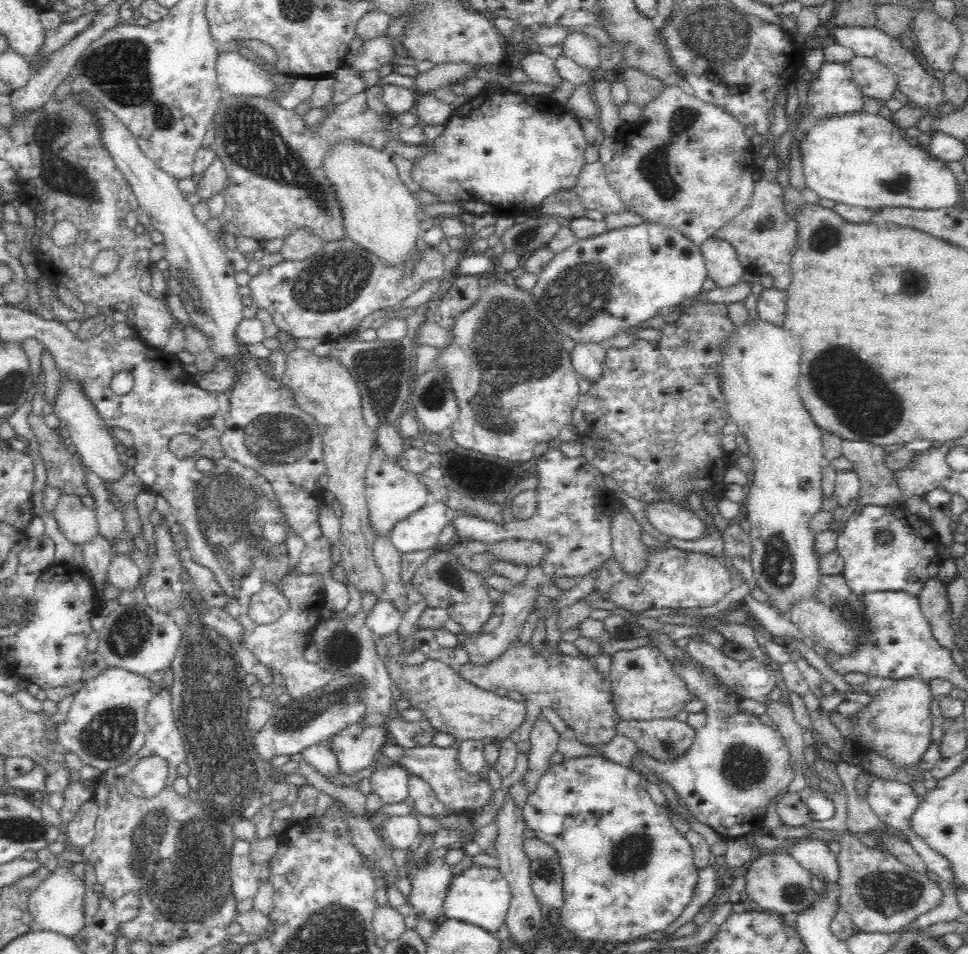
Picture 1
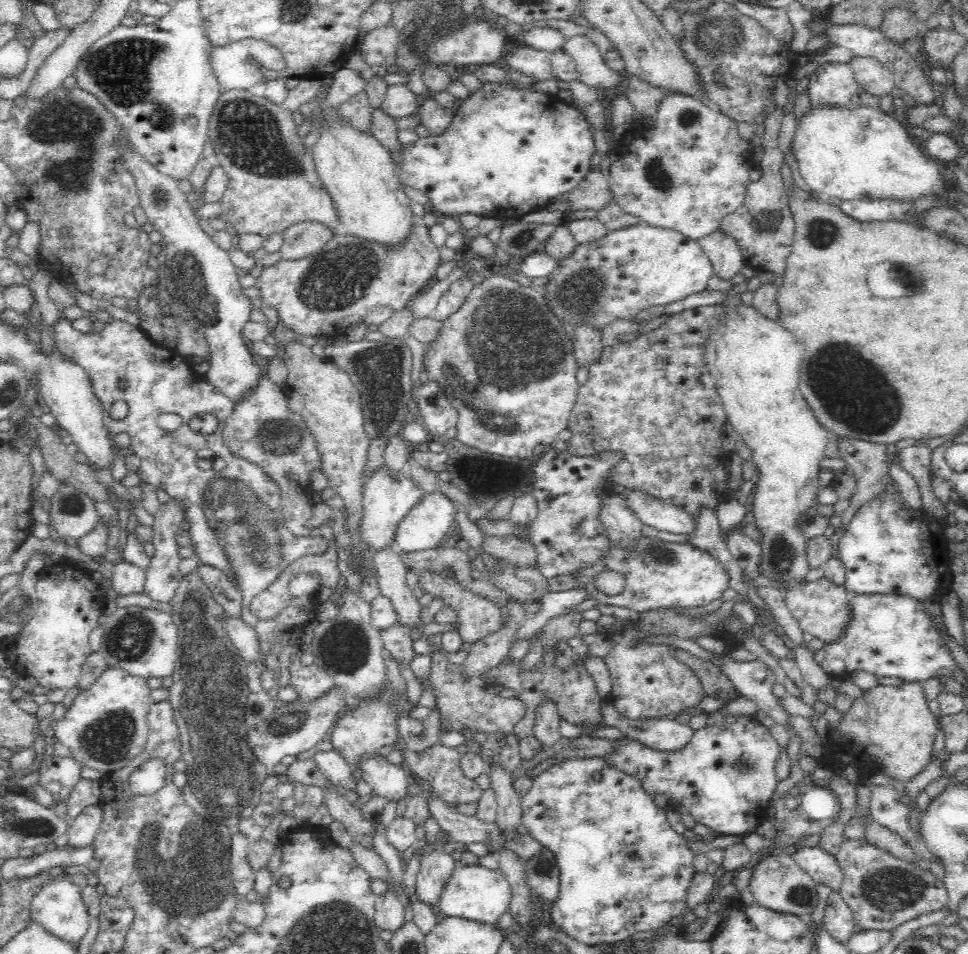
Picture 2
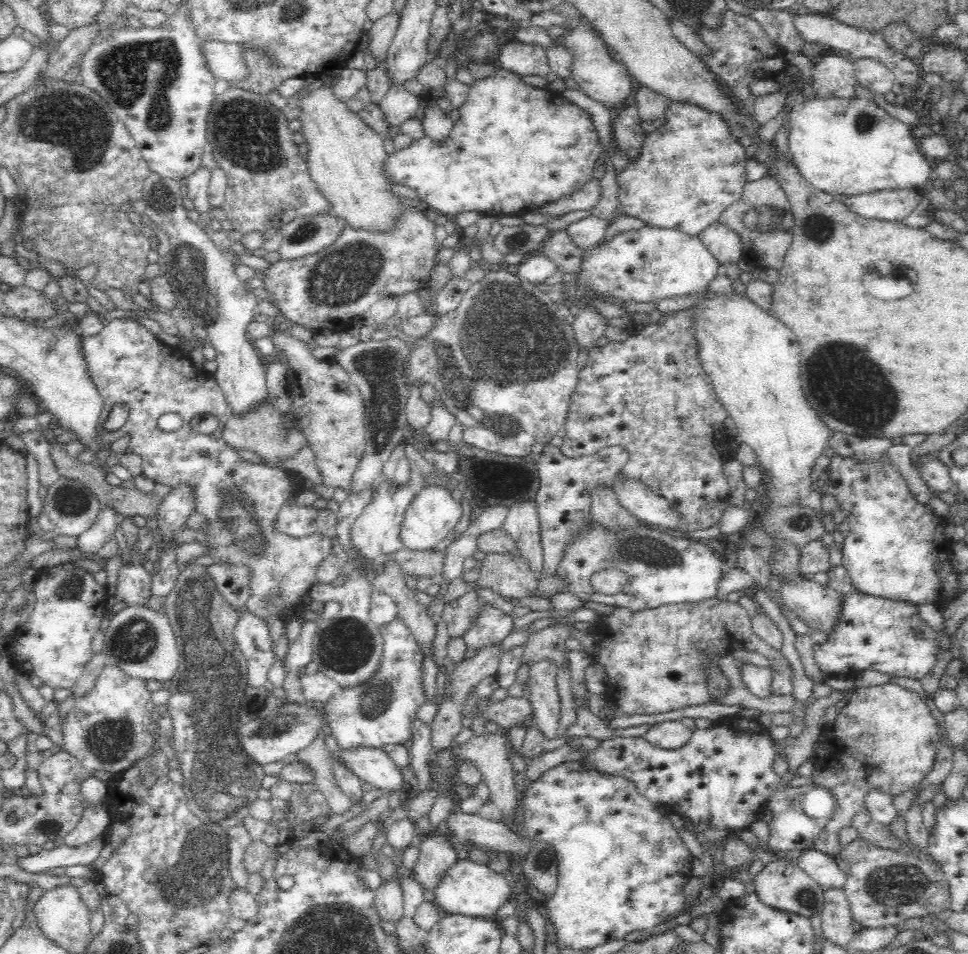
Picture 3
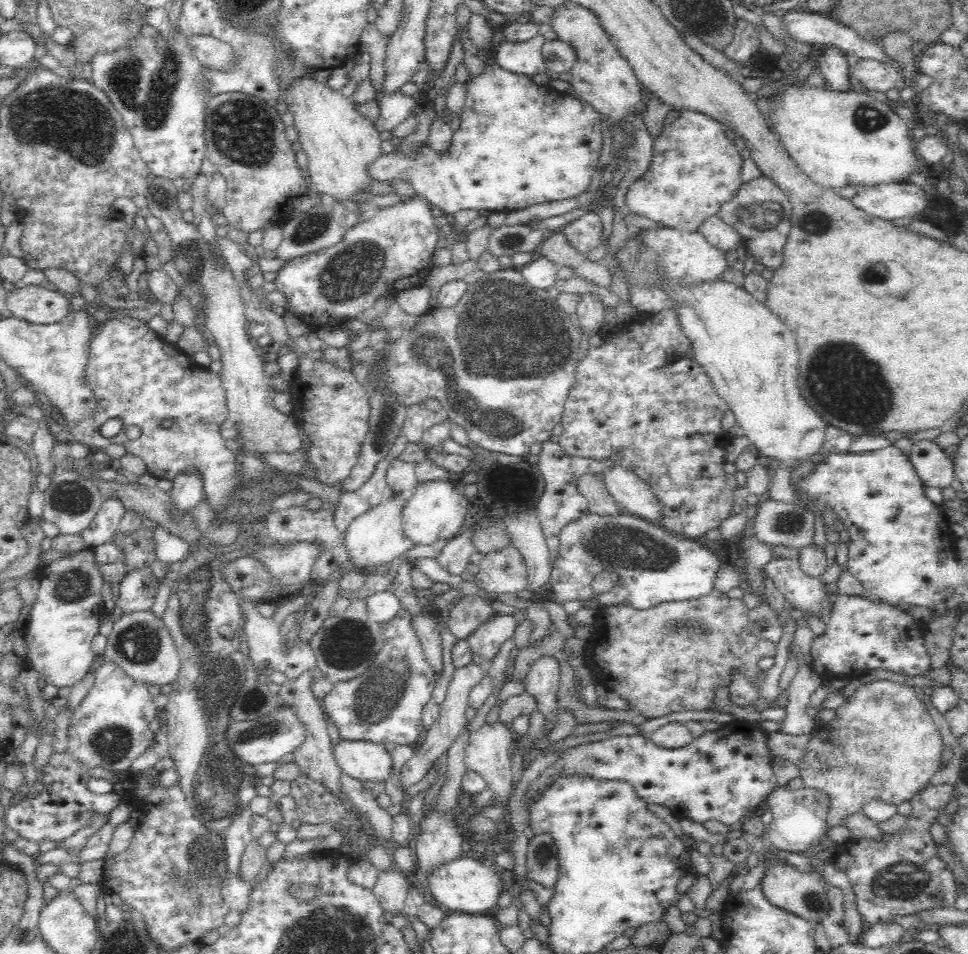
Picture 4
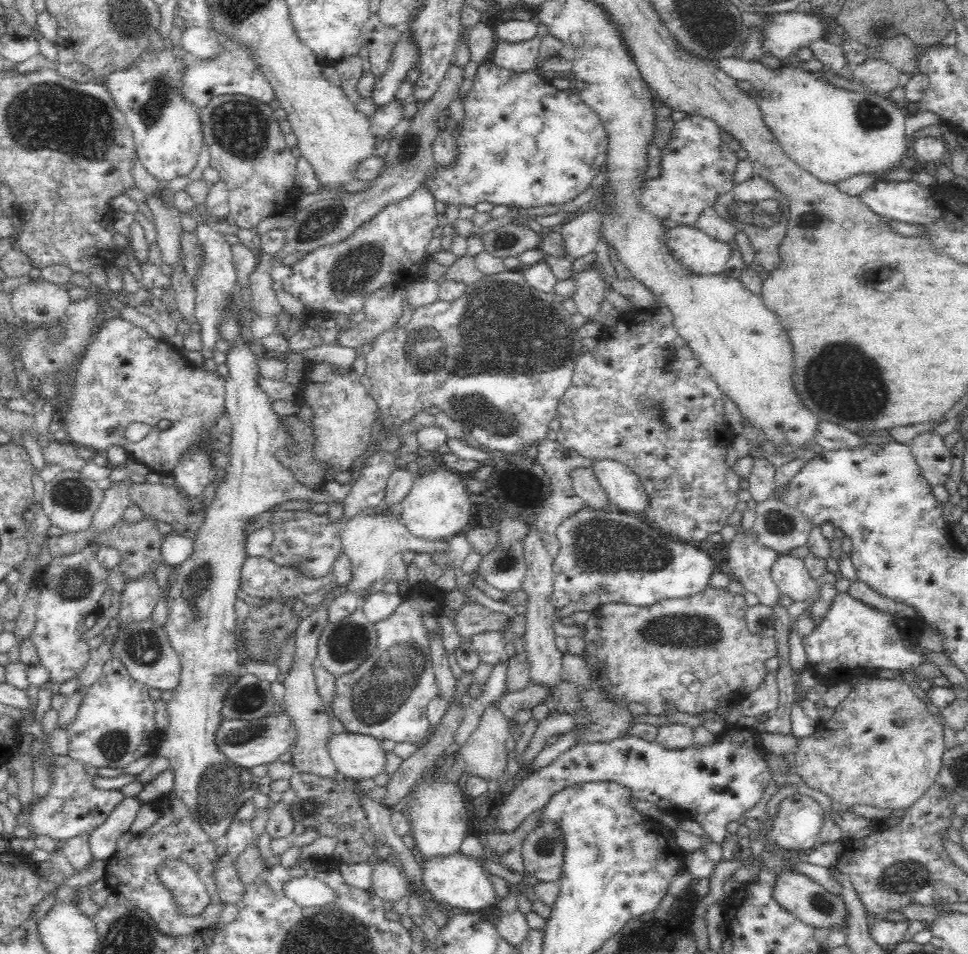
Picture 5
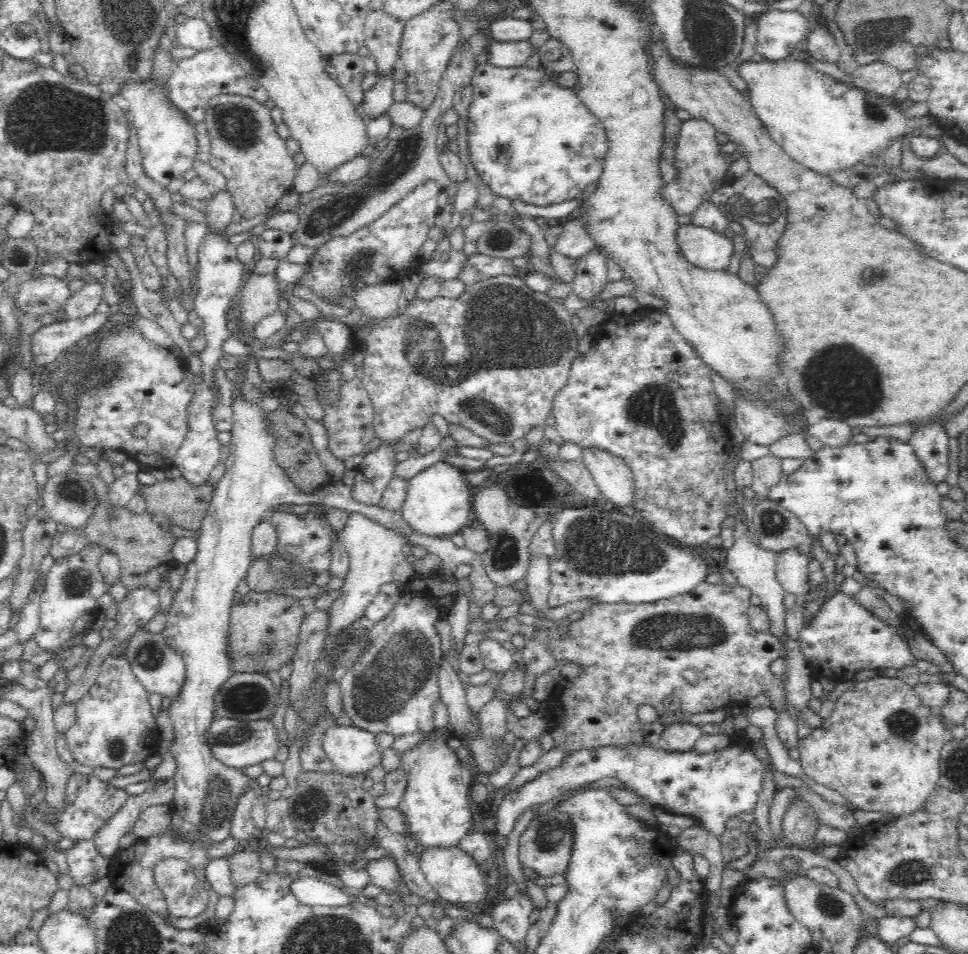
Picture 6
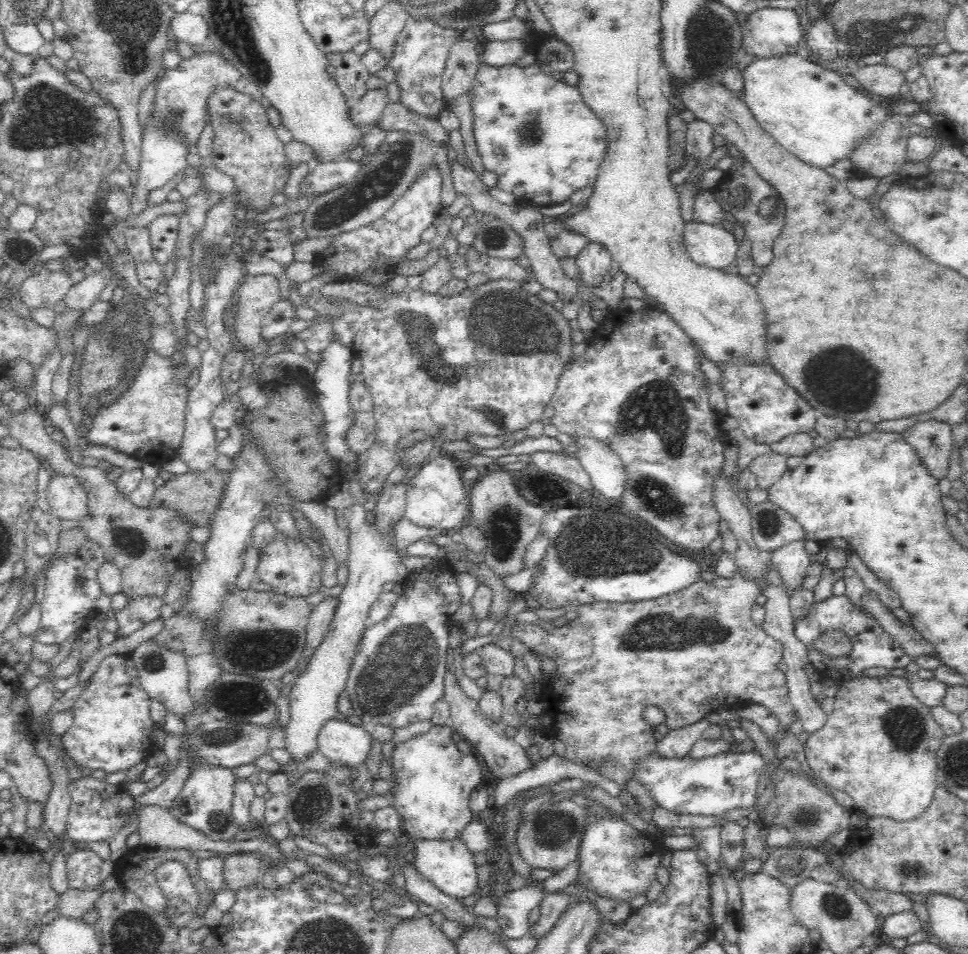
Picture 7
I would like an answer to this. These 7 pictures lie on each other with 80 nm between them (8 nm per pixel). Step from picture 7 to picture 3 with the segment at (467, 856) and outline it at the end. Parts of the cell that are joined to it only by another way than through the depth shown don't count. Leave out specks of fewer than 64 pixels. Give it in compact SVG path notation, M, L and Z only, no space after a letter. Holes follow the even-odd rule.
M458 859L453 866L450 866L444 872L444 876L436 882L430 895L432 902L445 914L462 914L487 919L493 918L511 897L511 887L504 876L486 864L478 864L467 859Z

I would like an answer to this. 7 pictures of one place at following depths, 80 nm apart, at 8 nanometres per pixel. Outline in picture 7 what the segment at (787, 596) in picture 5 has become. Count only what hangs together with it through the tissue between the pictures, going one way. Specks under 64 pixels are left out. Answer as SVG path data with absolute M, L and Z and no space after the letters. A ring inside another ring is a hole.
M802 538L768 552L770 564L778 571L782 585L787 590L801 588L799 584L806 574L806 569L811 565L810 554L806 552L804 544L806 539Z

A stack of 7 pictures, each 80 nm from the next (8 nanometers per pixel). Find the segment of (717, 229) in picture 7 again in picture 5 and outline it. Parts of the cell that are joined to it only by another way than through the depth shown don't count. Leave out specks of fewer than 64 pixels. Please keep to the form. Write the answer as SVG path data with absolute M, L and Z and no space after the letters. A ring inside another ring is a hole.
M676 225L666 235L668 247L684 267L700 274L726 272L732 248L695 226Z

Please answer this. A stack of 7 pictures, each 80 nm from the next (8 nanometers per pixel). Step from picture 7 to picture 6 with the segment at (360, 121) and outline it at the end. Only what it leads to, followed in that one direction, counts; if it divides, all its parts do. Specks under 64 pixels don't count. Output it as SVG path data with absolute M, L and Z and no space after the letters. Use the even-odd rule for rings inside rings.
M379 75L378 82L370 89L365 90L359 105L354 106L356 114L366 118L376 118L385 114L388 107L395 101L392 98L395 81L390 75Z

